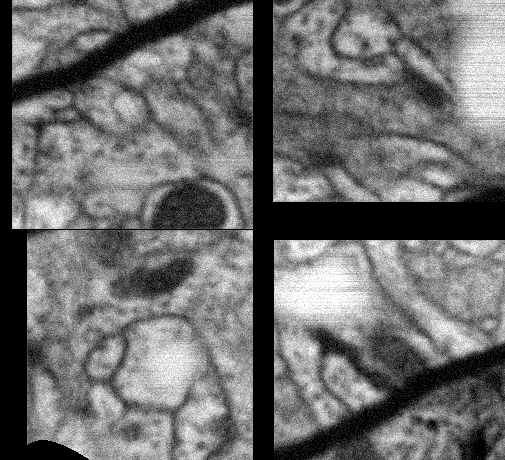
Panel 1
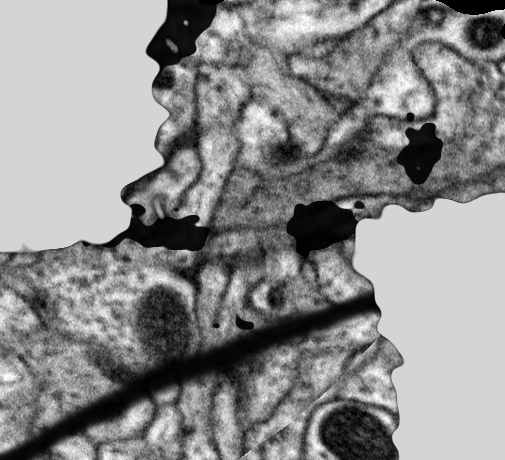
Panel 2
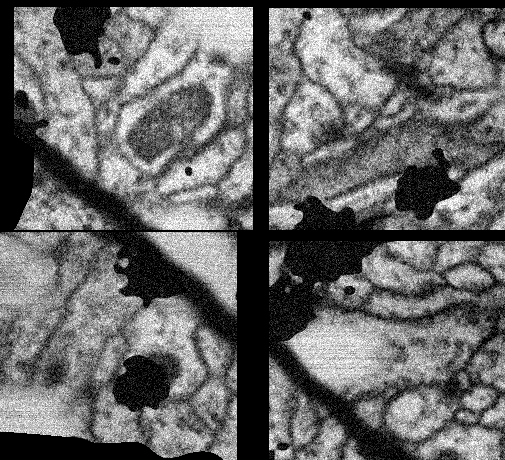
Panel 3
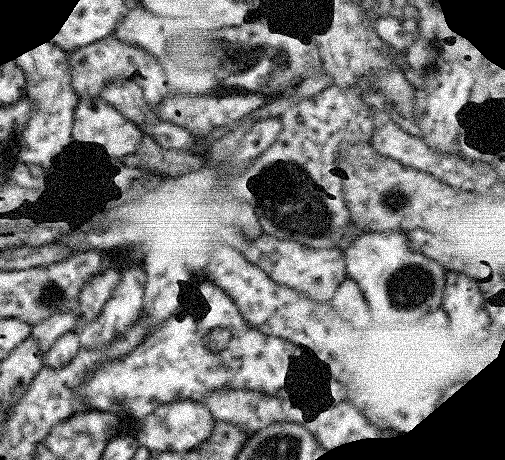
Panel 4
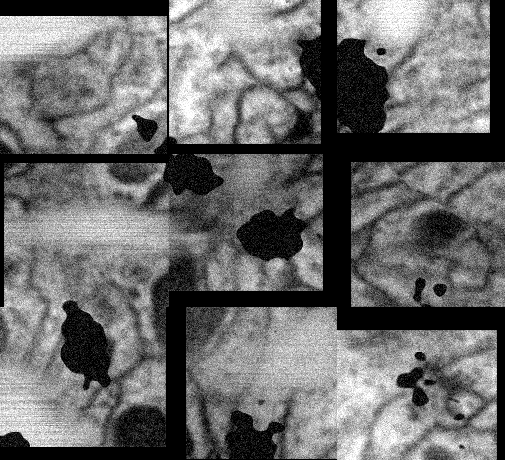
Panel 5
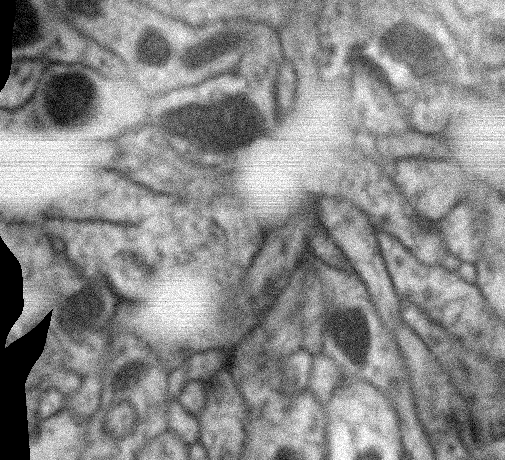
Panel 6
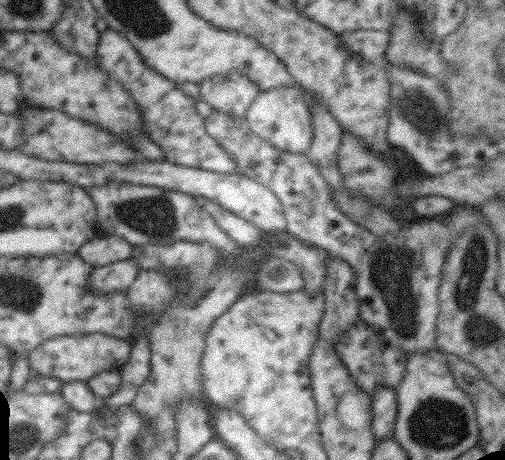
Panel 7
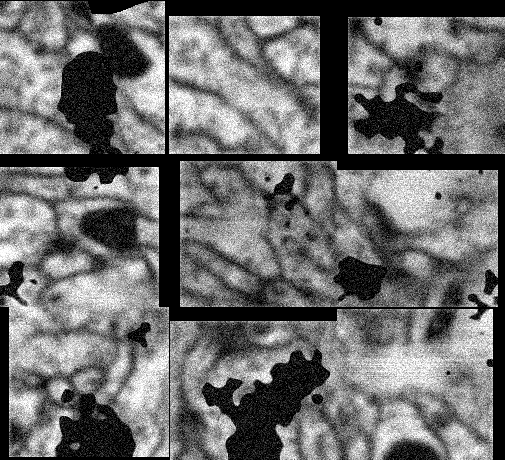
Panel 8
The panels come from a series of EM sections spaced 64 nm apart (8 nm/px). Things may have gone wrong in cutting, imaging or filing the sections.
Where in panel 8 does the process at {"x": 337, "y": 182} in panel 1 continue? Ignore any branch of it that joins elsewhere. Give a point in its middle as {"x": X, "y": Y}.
{"x": 59, "y": 265}

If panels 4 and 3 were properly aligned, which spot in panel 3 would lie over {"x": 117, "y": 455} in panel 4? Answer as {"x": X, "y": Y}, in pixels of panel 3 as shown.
{"x": 481, "y": 402}

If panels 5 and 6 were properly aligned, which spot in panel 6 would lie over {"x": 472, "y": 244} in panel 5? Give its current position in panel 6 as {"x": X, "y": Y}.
{"x": 339, "y": 371}

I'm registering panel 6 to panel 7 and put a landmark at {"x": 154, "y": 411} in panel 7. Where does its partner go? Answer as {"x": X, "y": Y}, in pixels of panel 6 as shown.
{"x": 154, "y": 353}

